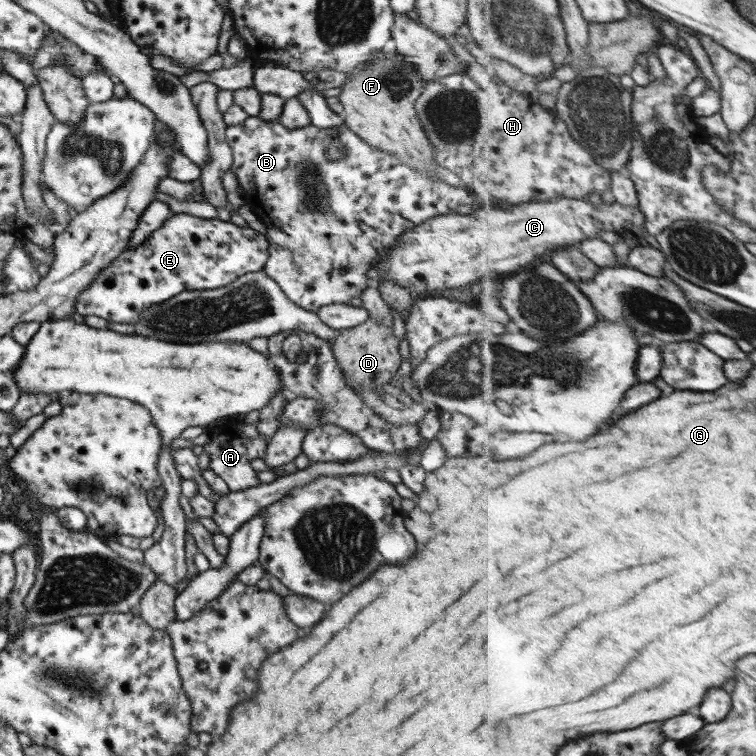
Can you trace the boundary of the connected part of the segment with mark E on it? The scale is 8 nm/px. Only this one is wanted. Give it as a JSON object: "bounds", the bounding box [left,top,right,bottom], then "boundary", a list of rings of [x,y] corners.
{"bounds":[74,213,269,324],"boundary":[[[173,213],[138,248],[126,248],[114,262],[108,264],[108,268],[100,270],[94,282],[76,296],[74,310],[83,316],[99,316],[118,324],[136,324],[146,308],[166,302],[181,292],[219,289],[243,274],[263,270],[269,257],[269,246],[266,236],[251,227],[241,228],[218,217],[206,220],[192,214]]]}

